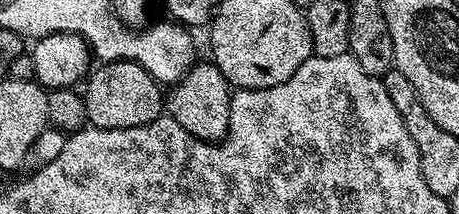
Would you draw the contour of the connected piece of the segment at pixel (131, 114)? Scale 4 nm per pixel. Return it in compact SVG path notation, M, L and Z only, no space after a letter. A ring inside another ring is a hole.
M110 61L96 68L89 72L86 84L82 89L88 125L91 128L125 129L126 127L142 127L154 119L158 119L165 112L166 97L162 92L160 82L152 78L138 63Z

